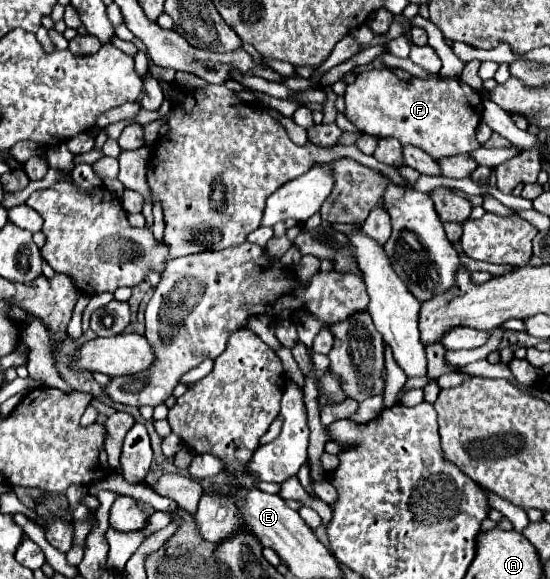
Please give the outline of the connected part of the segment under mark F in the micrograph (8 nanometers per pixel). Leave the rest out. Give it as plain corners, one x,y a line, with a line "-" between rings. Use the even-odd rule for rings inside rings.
372,69
366,73
360,73
354,83
346,89
346,117
352,125
356,125
362,133
372,137
394,137
402,145
414,145
422,151
426,151
436,161
444,157
454,157
460,153
470,153
480,147
476,141
476,127
482,121
482,99
480,95
464,85
460,79
444,79
440,75
434,75
432,79
412,79
412,83
400,81
390,69

